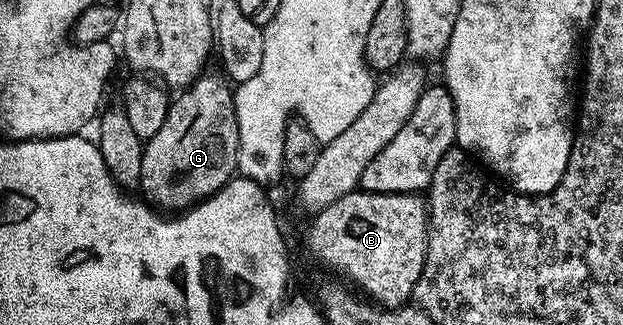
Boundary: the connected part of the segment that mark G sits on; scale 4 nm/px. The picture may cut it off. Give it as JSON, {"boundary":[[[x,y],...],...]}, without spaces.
{"boundary":[[[209,73],[201,74],[200,78],[194,80],[192,86],[181,90],[180,95],[171,100],[168,112],[166,113],[166,121],[162,121],[162,129],[158,129],[158,133],[154,133],[154,137],[150,137],[144,145],[142,153],[142,173],[140,174],[139,190],[142,192],[143,198],[149,204],[155,205],[160,209],[168,209],[164,207],[180,207],[176,209],[187,209],[195,204],[201,203],[204,199],[208,199],[214,193],[218,193],[225,185],[231,181],[237,174],[238,168],[238,117],[236,116],[236,97],[233,88],[230,86],[229,80],[223,74],[208,75]]]}

